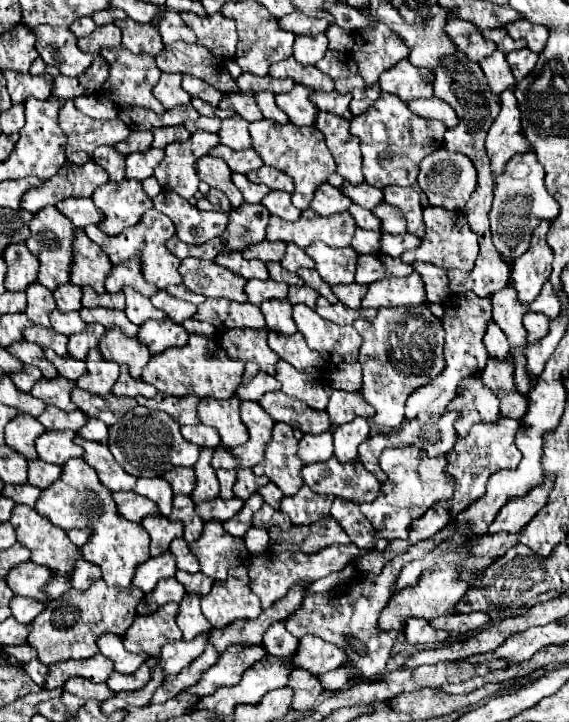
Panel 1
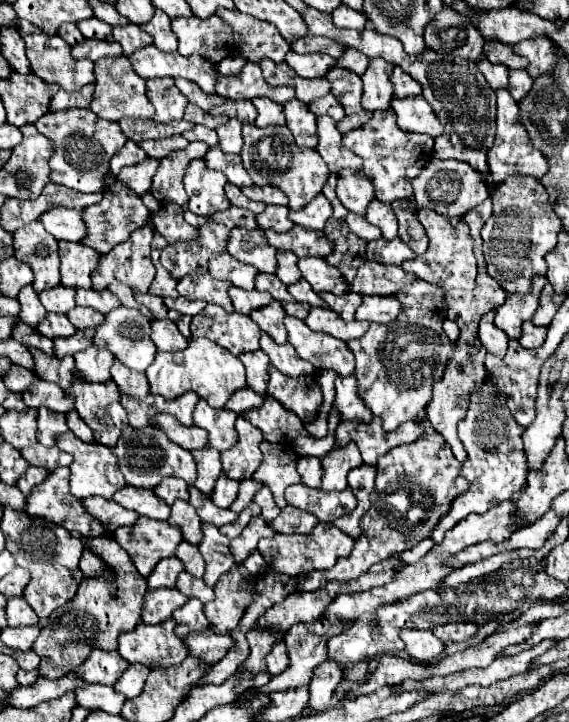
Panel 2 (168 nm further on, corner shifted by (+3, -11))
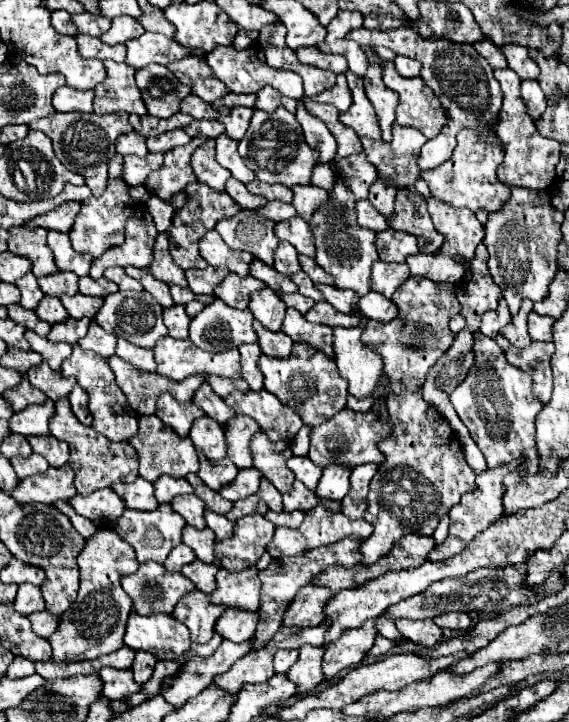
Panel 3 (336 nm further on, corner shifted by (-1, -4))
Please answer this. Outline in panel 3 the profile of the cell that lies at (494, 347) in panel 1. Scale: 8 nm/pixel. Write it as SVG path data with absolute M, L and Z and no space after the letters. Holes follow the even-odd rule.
M504 298L498 300L498 308L494 312L486 312L482 316L482 326L480 326L480 332L492 340L496 340L496 344L500 344L500 348L504 348L504 352L510 348L510 344L504 340L502 336L502 328L506 324L512 322L512 314L508 310L508 304Z

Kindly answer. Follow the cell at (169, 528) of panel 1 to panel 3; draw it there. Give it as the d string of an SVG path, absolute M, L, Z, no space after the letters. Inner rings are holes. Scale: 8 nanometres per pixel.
M160 504L160 508L156 508L156 510L152 510L152 512L126 510L126 512L118 518L114 530L116 530L116 534L118 534L122 540L126 540L126 542L136 550L136 558L138 558L140 564L144 564L144 562L148 562L148 560L156 560L156 562L162 564L162 562L166 560L168 552L182 542L182 528L184 528L184 526L186 526L184 518L182 518L178 512L174 512L170 504ZM154 532L160 532L160 534L162 534L162 540L160 540L160 542L158 542L158 540L152 540L152 534L154 534Z

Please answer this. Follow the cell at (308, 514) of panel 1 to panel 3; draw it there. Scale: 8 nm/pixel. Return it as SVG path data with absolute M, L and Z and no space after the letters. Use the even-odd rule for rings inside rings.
M266 512L266 520L270 520L274 526L288 526L298 528L304 520L304 512Z

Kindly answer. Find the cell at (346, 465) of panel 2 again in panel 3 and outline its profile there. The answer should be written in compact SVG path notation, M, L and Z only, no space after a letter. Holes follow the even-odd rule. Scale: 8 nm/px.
M324 468L318 488L314 490L318 496L328 496L332 500L342 500L350 490L350 468Z

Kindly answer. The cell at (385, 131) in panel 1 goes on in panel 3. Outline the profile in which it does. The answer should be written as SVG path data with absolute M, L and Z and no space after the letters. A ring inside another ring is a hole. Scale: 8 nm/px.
M394 124L392 142L362 138L364 152L380 178L392 178L400 188L412 188L420 178L418 156L426 138L416 128Z

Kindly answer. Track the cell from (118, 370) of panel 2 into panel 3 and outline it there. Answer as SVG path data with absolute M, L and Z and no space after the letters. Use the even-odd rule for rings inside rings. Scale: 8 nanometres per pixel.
M118 338L118 346L116 346L116 354L130 362L134 368L144 368L146 372L156 372L156 360L154 360L154 352L134 346L130 344L126 338Z

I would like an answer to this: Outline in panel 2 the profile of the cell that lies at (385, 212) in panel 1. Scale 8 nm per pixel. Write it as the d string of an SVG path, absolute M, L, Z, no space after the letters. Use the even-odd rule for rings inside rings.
M374 199L374 203L368 207L366 219L368 219L368 223L380 227L384 239L394 239L394 237L398 237L398 221L396 221L394 211L392 211L390 205L380 203L380 201Z

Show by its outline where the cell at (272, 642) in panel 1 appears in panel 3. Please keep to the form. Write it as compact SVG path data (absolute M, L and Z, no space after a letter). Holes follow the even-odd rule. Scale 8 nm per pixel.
M280 650L274 656L274 672L286 674L288 668L298 660L298 650Z

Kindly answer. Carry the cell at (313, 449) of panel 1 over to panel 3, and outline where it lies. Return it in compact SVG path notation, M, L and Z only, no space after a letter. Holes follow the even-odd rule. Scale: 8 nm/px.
M292 456L286 466L294 472L296 480L300 480L306 488L314 490L318 486L318 480L322 476L322 470L316 468L316 464L312 464L308 458L300 458L300 456Z

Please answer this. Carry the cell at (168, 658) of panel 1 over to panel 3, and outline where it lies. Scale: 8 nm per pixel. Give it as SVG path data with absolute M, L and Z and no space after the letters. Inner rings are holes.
M228 608L216 622L216 632L224 636L224 640L244 642L250 640L256 632L256 624L260 620L260 612L244 612L240 608Z

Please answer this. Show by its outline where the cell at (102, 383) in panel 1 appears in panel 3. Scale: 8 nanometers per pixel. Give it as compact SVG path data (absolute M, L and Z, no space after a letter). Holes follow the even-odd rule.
M92 320L88 334L86 334L78 344L80 344L82 348L94 350L96 354L100 354L100 356L106 358L106 356L112 356L114 350L116 350L116 336L104 332L104 330L96 324L96 320Z

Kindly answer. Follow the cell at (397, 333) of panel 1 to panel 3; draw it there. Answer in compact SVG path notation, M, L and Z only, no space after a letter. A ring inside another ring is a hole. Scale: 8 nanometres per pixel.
M410 276L392 296L400 310L398 318L386 324L370 320L364 326L364 342L382 354L384 374L390 376L392 392L400 392L400 388L416 392L424 384L428 370L452 346L448 322L460 312L454 292L456 290L450 284L436 284L432 280L424 280L422 276Z

